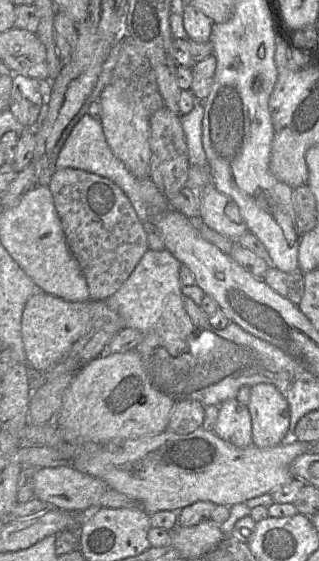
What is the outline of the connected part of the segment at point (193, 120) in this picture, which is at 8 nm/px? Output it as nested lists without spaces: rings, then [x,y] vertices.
[[[195,102],[191,112],[180,116],[186,138],[190,166],[205,167],[207,159],[202,142],[203,102]]]

